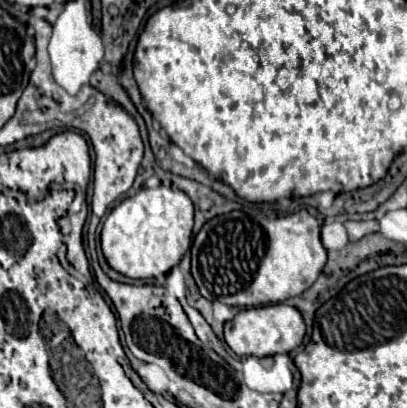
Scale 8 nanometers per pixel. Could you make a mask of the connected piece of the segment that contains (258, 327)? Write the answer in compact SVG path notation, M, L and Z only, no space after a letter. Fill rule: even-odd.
M269 304L269 306L259 306L259 308L245 308L245 310L239 310L233 320L225 322L225 342L237 356L263 358L263 356L275 356L275 354L289 354L303 342L303 336L305 336L303 316L297 308L289 304Z

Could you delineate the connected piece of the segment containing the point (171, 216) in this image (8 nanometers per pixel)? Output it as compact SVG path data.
M157 186L157 188L141 188L135 196L125 198L119 202L109 216L103 222L103 230L100 234L100 244L109 266L123 276L129 278L157 278L161 274L167 274L173 266L179 264L183 254L189 250L192 242L192 232L194 225L194 204L181 190L167 188L167 186Z

